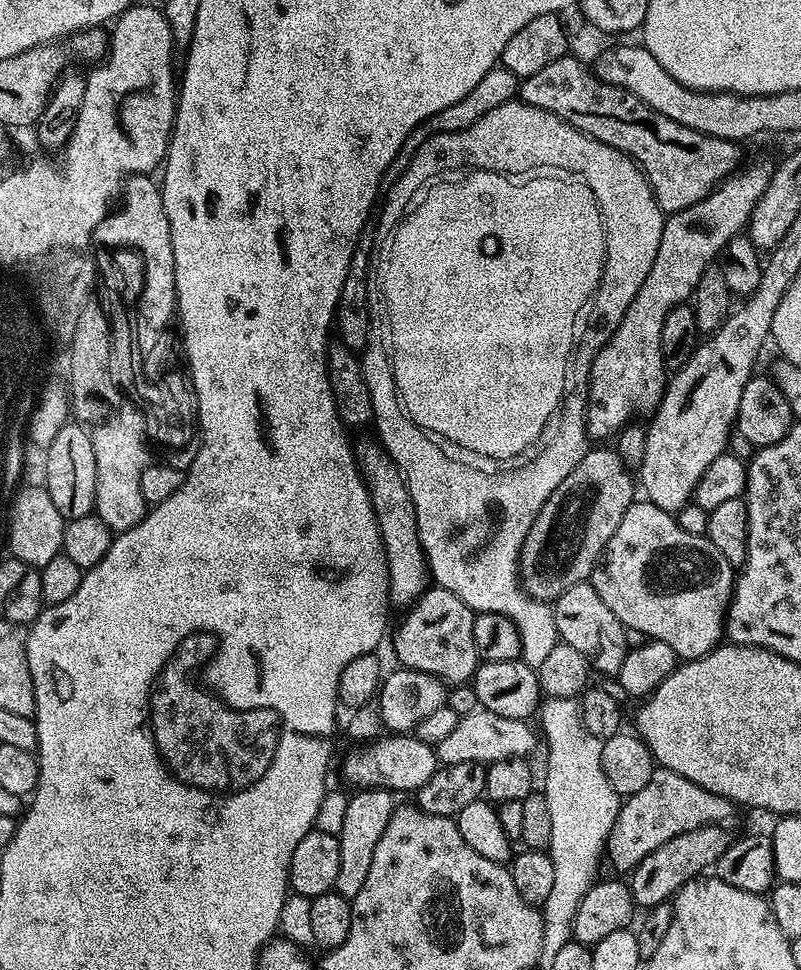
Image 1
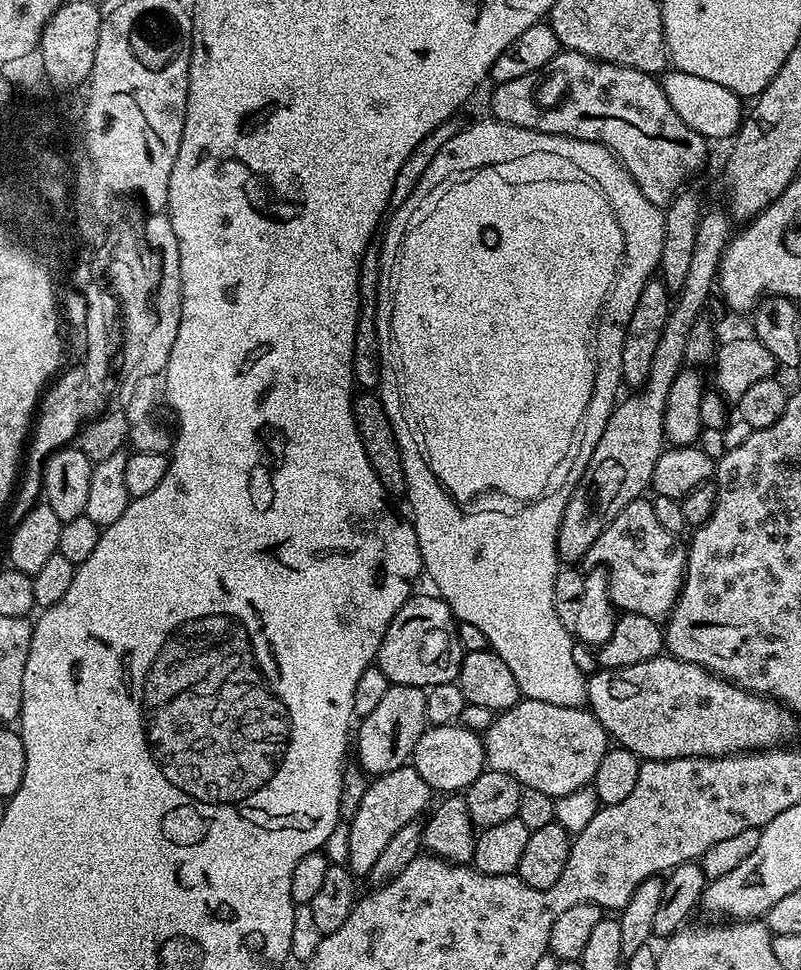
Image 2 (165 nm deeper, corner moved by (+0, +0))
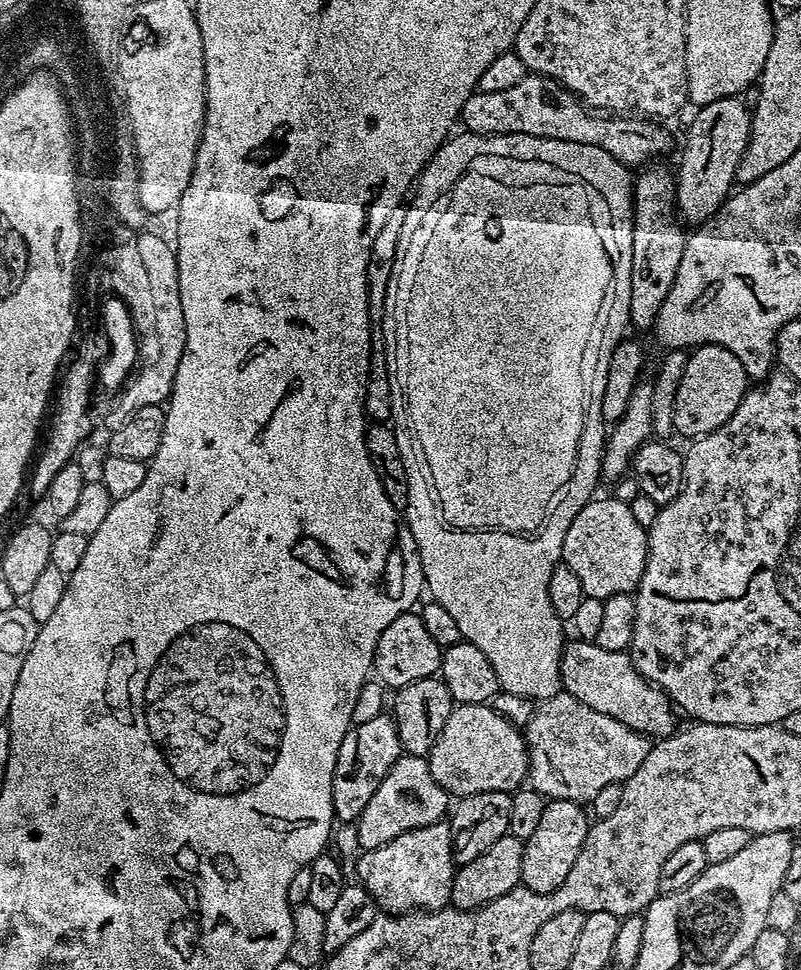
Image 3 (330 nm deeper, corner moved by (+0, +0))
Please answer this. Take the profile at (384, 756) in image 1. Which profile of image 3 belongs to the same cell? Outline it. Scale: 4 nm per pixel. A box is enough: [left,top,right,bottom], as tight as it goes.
[426,703,529,798]

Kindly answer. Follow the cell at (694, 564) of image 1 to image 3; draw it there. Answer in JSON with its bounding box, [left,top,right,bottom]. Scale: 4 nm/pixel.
[562,498,648,602]

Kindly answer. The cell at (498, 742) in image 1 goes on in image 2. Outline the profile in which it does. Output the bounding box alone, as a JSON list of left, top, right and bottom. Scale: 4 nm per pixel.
[482,698,610,798]

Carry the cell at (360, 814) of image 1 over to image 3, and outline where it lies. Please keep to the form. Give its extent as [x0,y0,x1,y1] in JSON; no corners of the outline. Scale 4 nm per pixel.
[355,755,450,850]

